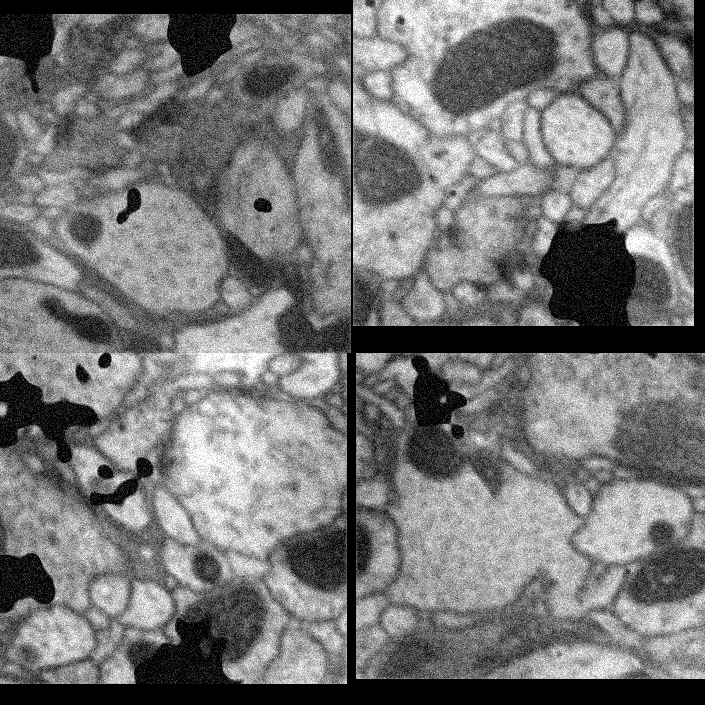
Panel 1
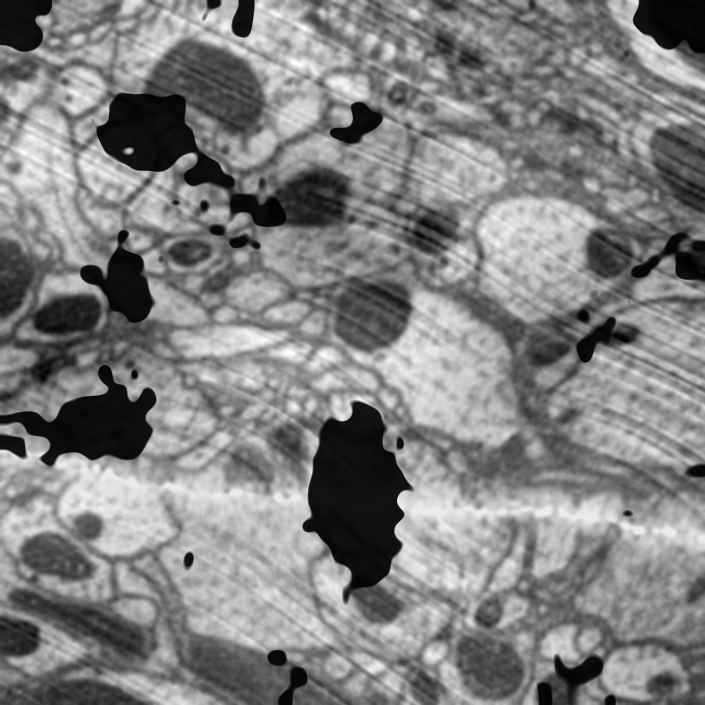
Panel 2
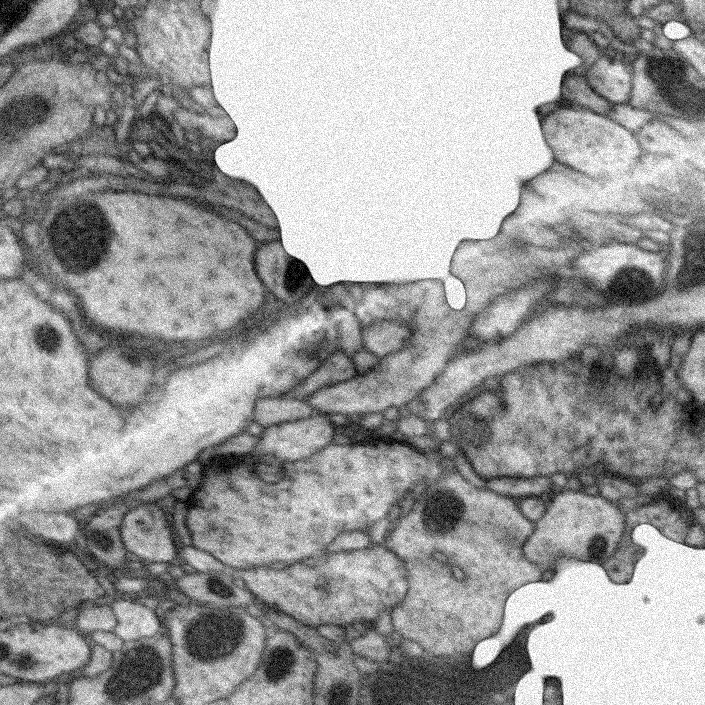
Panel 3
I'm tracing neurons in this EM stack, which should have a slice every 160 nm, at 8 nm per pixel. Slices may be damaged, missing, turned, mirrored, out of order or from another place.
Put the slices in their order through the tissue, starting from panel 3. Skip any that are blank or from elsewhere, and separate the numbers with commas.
3, 2, 1

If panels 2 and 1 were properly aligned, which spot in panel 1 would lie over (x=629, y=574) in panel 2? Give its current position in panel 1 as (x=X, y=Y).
(x=57, y=533)

